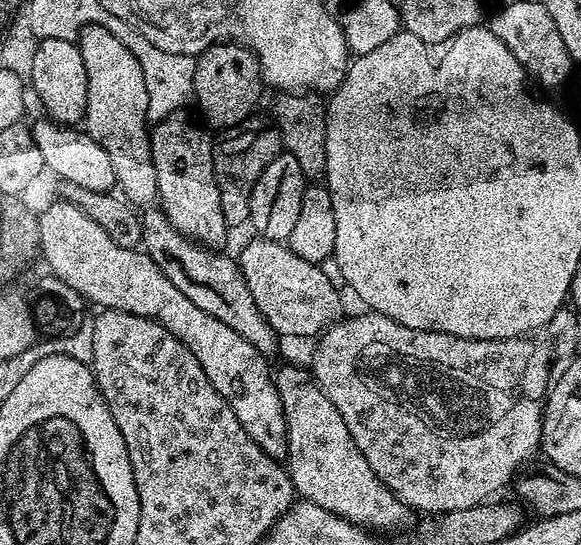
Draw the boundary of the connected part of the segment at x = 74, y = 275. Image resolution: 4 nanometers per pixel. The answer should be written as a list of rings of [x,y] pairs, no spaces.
[[[66,201],[53,203],[45,212],[40,212],[38,218],[38,232],[41,234],[40,258],[45,258],[45,263],[50,267],[52,278],[66,283],[75,293],[81,295],[82,300],[98,303],[98,308],[108,309],[110,311],[122,311],[138,315],[144,319],[153,319],[167,333],[174,335],[199,361],[203,373],[207,373],[207,381],[215,385],[215,389],[231,405],[231,413],[239,421],[243,429],[247,429],[247,437],[263,449],[272,459],[281,461],[287,456],[287,417],[283,417],[283,401],[279,401],[279,393],[275,382],[274,372],[269,371],[270,360],[251,345],[251,341],[246,341],[231,329],[231,325],[211,317],[211,313],[203,313],[199,305],[194,305],[184,293],[175,289],[167,277],[163,277],[163,269],[151,261],[151,257],[145,254],[144,250],[124,248],[122,245],[115,244],[111,237],[107,235],[91,219],[87,213],[76,205]]]

